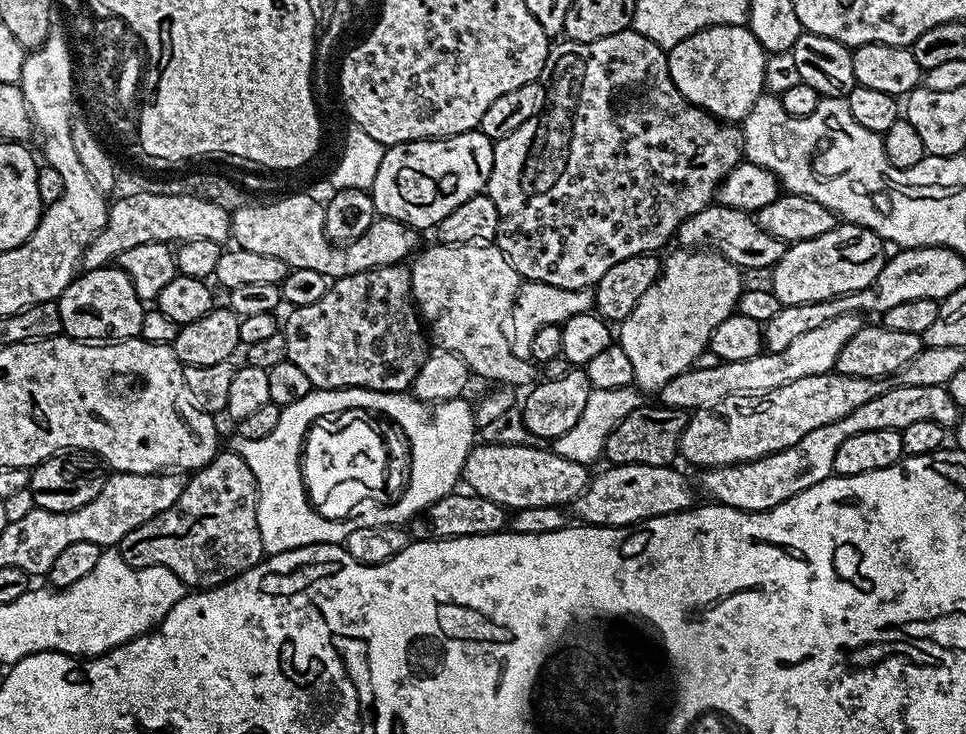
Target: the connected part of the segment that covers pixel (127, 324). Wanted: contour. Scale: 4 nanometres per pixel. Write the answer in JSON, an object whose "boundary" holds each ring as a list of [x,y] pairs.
{"boundary":[[[118,266],[81,271],[58,298],[63,335],[85,342],[115,342],[139,337],[145,301],[138,298],[130,278]]]}

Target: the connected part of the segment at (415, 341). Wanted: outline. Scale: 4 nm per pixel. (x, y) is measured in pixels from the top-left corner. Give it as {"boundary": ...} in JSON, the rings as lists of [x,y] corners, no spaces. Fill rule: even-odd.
{"boundary":[[[407,263],[391,264],[390,266],[382,266],[374,270],[366,270],[358,274],[350,274],[333,279],[319,293],[317,300],[312,300],[309,304],[304,304],[301,308],[296,308],[288,316],[288,321],[283,321],[282,331],[286,338],[286,354],[288,360],[294,362],[294,366],[299,366],[306,373],[306,378],[310,378],[313,389],[316,390],[335,390],[338,388],[365,388],[371,392],[403,392],[407,393],[412,387],[414,378],[418,374],[418,370],[422,370],[422,366],[428,361],[430,355],[430,340],[426,335],[425,325],[422,323],[417,311],[415,303],[412,299],[412,270]]]}

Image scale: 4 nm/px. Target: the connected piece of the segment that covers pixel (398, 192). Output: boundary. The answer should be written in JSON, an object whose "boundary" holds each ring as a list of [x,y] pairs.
{"boundary":[[[479,130],[463,132],[457,136],[445,136],[434,140],[411,140],[408,144],[391,145],[391,147],[389,147],[384,153],[381,166],[378,168],[378,174],[374,178],[374,182],[370,189],[372,193],[372,201],[374,202],[377,213],[379,213],[381,217],[389,220],[397,220],[398,222],[408,224],[411,228],[417,230],[425,230],[424,228],[428,228],[428,230],[435,229],[436,224],[442,222],[442,218],[446,218],[446,214],[450,214],[450,210],[454,210],[454,206],[462,206],[462,202],[466,202],[466,198],[479,196],[485,191],[485,189],[487,189],[490,170],[492,169],[492,163],[494,162],[494,154],[492,153],[493,147],[493,141],[482,135]]]}

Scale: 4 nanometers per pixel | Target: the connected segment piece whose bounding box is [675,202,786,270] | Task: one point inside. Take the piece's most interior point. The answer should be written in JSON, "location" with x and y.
{"location":[737,235]}

